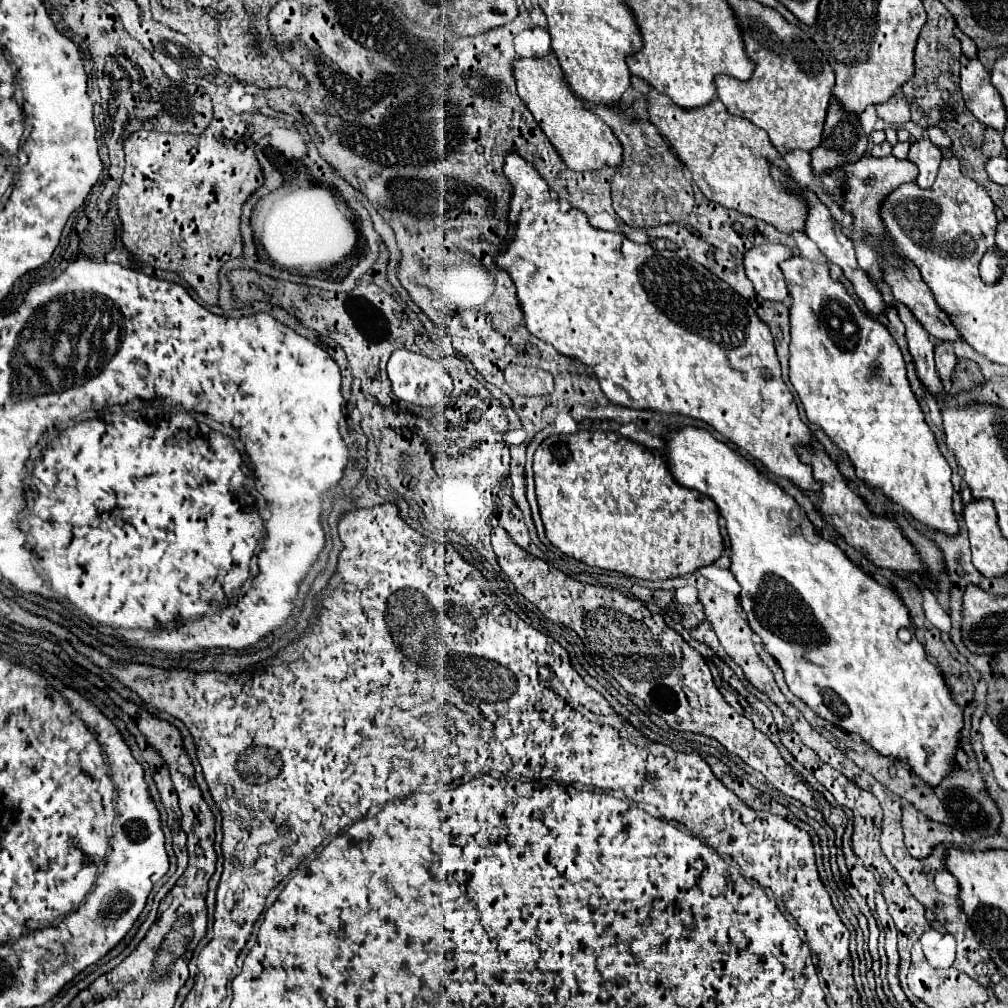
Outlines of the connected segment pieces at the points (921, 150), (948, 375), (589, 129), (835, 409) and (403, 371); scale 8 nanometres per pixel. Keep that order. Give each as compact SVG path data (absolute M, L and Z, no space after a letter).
M922 138L922 140L916 140L908 152L908 160L912 164L918 166L920 174L916 178L916 182L922 186L922 188L930 188L934 184L934 178L936 178L936 172L938 172L938 164L942 160L942 150L936 148L928 138Z
M942 342L934 348L934 356L936 356L936 370L938 370L938 376L942 382L950 384L952 382L952 376L954 376L954 368L956 368L956 354L952 350L952 344L948 342Z
M554 54L542 58L518 58L514 64L514 78L518 94L540 124L542 132L548 136L566 168L574 172L600 170L600 168L618 168L622 164L622 144L614 132L588 112L582 102L578 102L564 80L564 72Z
M794 256L780 264L792 298L790 306L790 382L798 392L806 416L820 426L828 438L848 454L856 476L870 488L880 490L894 504L902 506L916 522L934 528L948 538L958 534L958 520L952 512L950 466L940 454L934 432L924 422L924 412L906 378L906 364L896 340L886 326L858 308L840 282L834 282L826 264Z
M396 350L396 352L392 352L392 356L388 360L386 372L392 382L394 396L398 400L404 400L404 402L410 402L416 406L440 406L452 392L452 378L446 372L446 368L442 368L438 362L434 362L422 354L414 354L408 350Z

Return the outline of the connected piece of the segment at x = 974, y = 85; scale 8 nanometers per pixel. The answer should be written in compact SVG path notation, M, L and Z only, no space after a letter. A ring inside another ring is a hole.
M962 56L962 96L966 100L968 110L986 126L994 128L996 132L1004 132L1006 126L1006 112L1002 106L1000 94L990 84L990 72L974 60L966 60Z

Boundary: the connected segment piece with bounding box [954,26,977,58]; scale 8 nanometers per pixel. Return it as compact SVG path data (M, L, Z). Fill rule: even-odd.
M957 26L954 29L954 36L960 40L962 51L967 58L973 58L977 55L977 47L974 41L966 36Z

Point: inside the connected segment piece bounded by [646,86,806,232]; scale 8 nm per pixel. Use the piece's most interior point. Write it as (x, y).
(728, 157)

